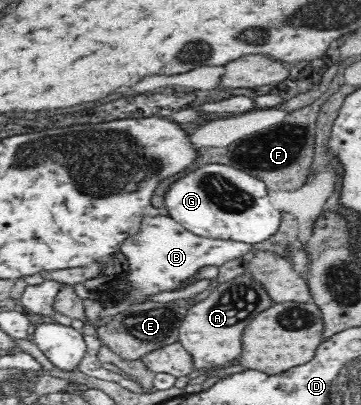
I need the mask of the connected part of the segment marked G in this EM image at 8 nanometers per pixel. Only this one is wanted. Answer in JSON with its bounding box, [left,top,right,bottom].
[164,163,282,245]

